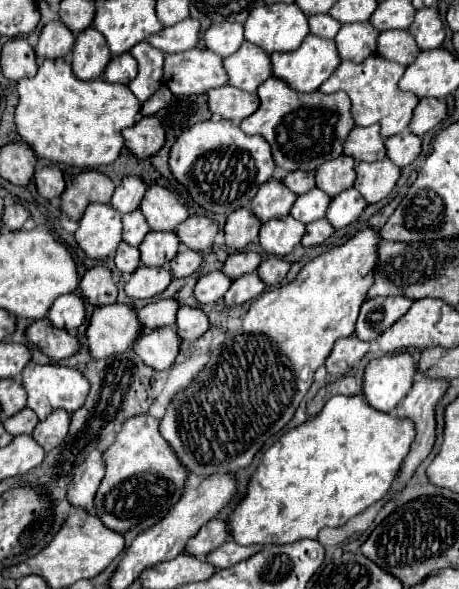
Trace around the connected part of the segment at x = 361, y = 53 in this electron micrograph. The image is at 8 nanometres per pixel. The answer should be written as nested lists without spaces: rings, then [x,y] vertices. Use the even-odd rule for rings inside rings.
[[[354,22],[354,24],[344,24],[334,40],[342,60],[362,62],[370,54],[376,54],[378,36],[380,32],[374,30],[370,22]]]

